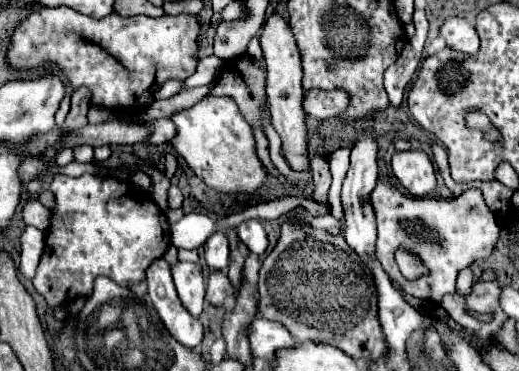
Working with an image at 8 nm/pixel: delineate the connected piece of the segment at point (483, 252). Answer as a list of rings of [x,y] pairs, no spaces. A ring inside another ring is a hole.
[[[379,179],[377,187],[371,193],[371,203],[373,203],[375,215],[377,215],[377,231],[379,231],[379,235],[377,235],[377,259],[381,261],[385,273],[391,279],[395,279],[407,293],[411,293],[415,297],[421,297],[425,301],[431,301],[431,303],[441,303],[441,297],[445,293],[453,293],[457,273],[463,267],[469,267],[471,263],[475,263],[479,259],[487,259],[491,255],[491,251],[495,247],[495,241],[499,239],[499,231],[501,231],[501,223],[497,223],[497,215],[485,205],[479,189],[469,189],[463,195],[453,197],[453,199],[447,201],[447,199],[431,199],[431,197],[407,197],[401,191],[397,191],[393,185],[383,183]],[[405,245],[429,269],[427,277],[419,277],[415,281],[403,279],[403,275],[397,269],[397,263],[395,263],[393,255],[395,255],[397,247],[405,247]]]

